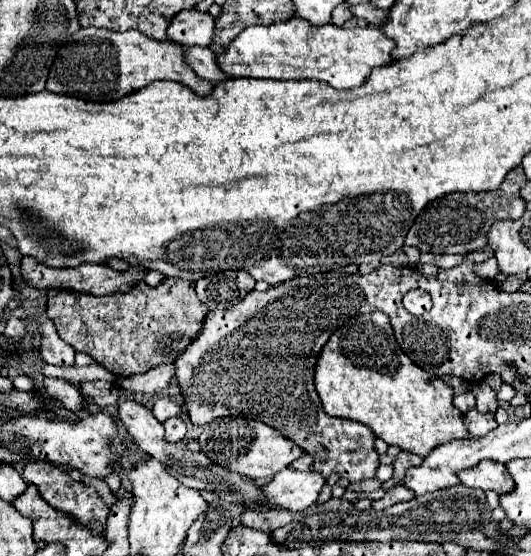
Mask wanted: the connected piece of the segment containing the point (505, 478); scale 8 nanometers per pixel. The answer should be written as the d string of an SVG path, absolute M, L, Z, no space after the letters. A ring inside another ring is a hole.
M481 460L473 468L461 470L459 474L461 484L469 488L481 488L481 490L495 490L497 494L503 494L511 490L513 482L511 476L507 474L507 466L493 462L493 460Z

